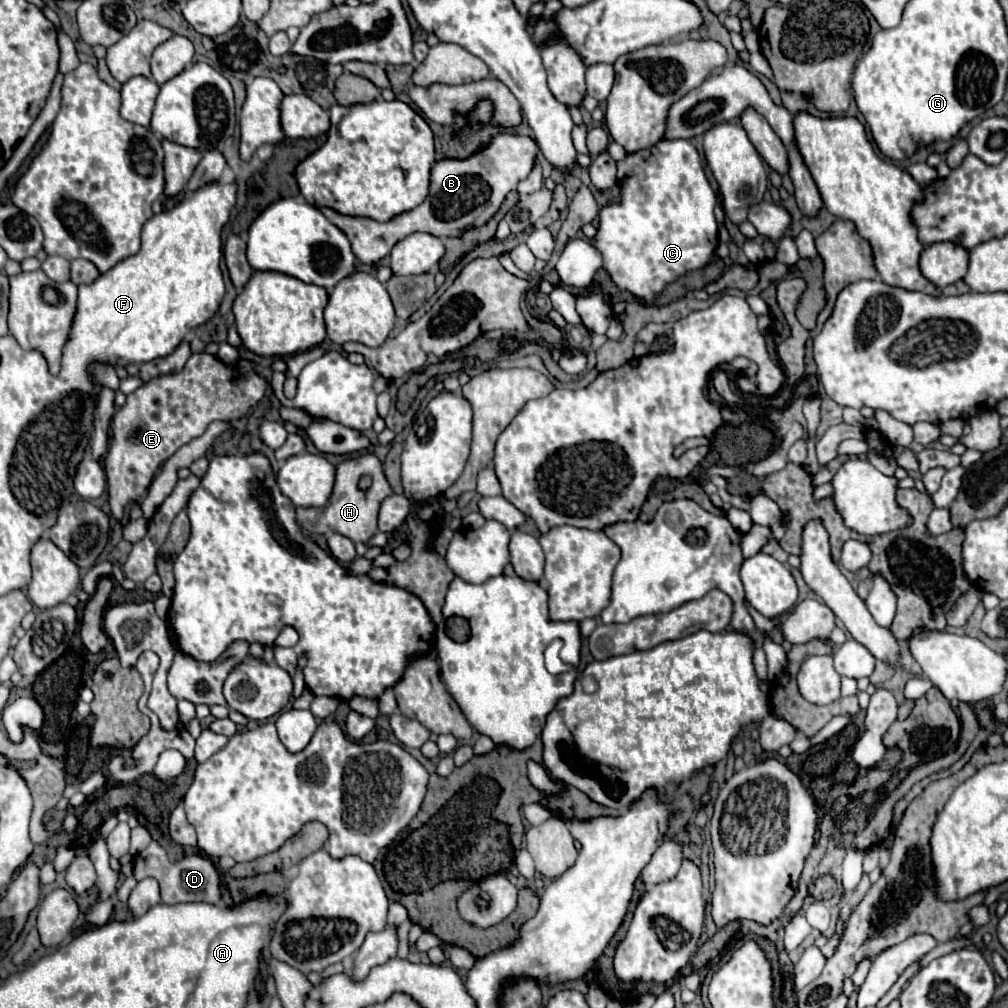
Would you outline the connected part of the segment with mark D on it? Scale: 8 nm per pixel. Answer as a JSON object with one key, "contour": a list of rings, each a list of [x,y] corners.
{"contour":[[[151,842],[139,856],[135,856],[135,878],[141,880],[145,876],[153,876],[159,880],[161,886],[161,900],[163,904],[179,904],[179,902],[191,902],[191,900],[207,900],[209,904],[217,904],[221,900],[219,892],[219,874],[209,858],[203,858],[199,854],[185,856],[179,862],[167,860],[165,850],[157,842]]]}

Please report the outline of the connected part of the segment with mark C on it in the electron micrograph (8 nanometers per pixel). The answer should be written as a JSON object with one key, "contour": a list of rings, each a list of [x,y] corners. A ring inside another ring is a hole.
{"contour":[[[659,140],[655,146],[651,146],[651,148],[643,150],[643,152],[627,154],[625,160],[617,162],[617,168],[619,168],[617,180],[619,180],[621,190],[623,190],[621,204],[613,204],[613,202],[611,202],[607,208],[601,210],[601,214],[599,214],[599,230],[597,230],[597,238],[593,240],[593,244],[595,244],[595,248],[599,248],[599,252],[601,252],[601,256],[603,256],[603,268],[611,274],[613,282],[615,282],[619,288],[623,288],[623,290],[631,292],[633,296],[637,296],[639,300],[651,304],[653,298],[655,298],[669,282],[675,282],[679,276],[683,276],[683,274],[689,272],[689,270],[697,270],[697,268],[703,268],[703,266],[709,264],[711,254],[713,254],[713,250],[715,250],[715,246],[717,246],[717,220],[715,220],[715,214],[713,214],[713,210],[715,210],[715,194],[713,194],[713,190],[711,190],[711,186],[709,186],[709,182],[707,182],[707,178],[705,178],[705,172],[703,172],[703,166],[701,166],[701,158],[699,158],[695,146],[693,146],[689,140]]]}

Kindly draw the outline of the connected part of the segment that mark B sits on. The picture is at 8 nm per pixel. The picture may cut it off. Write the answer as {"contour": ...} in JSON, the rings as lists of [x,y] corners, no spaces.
{"contour":[[[499,134],[493,138],[489,148],[467,158],[467,160],[441,160],[431,168],[429,194],[417,208],[403,212],[387,222],[369,218],[343,216],[331,208],[319,208],[319,212],[335,224],[351,242],[355,258],[363,264],[375,264],[387,256],[395,242],[403,240],[413,232],[429,232],[439,238],[461,236],[469,228],[487,224],[487,220],[501,208],[505,196],[529,176],[533,166],[539,162],[539,144],[531,136]]]}

